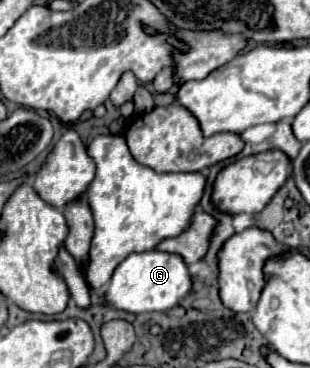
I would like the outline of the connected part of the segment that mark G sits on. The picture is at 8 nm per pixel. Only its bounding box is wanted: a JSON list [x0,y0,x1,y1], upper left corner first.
[103,250,193,314]

